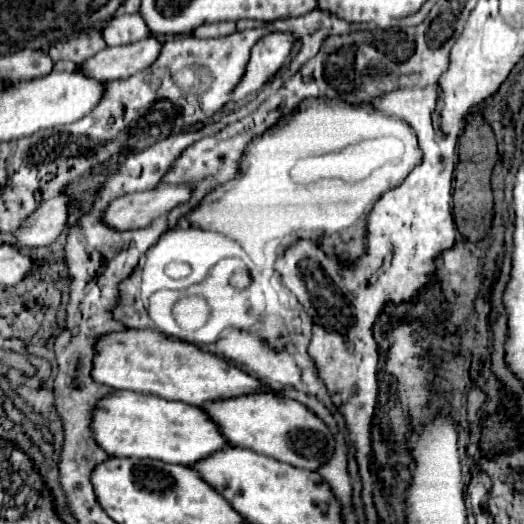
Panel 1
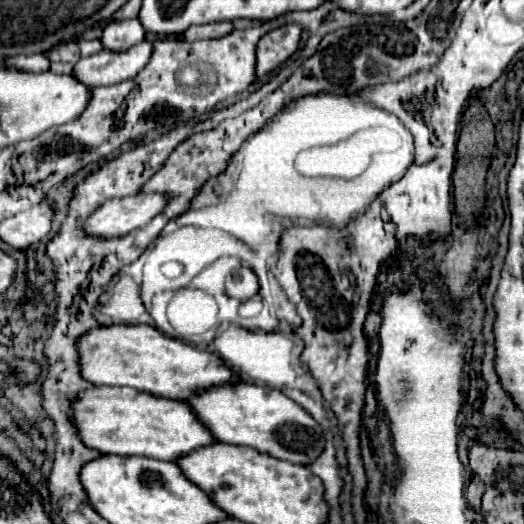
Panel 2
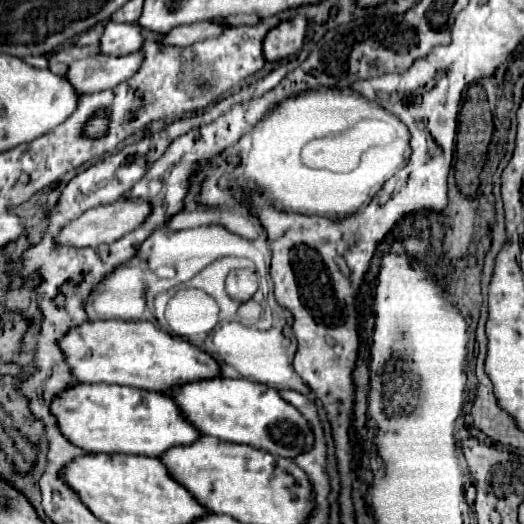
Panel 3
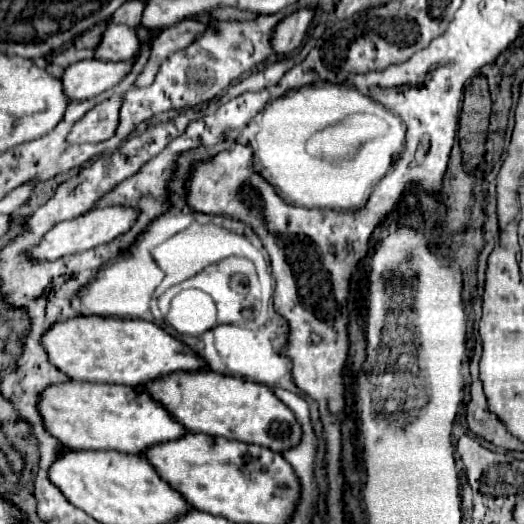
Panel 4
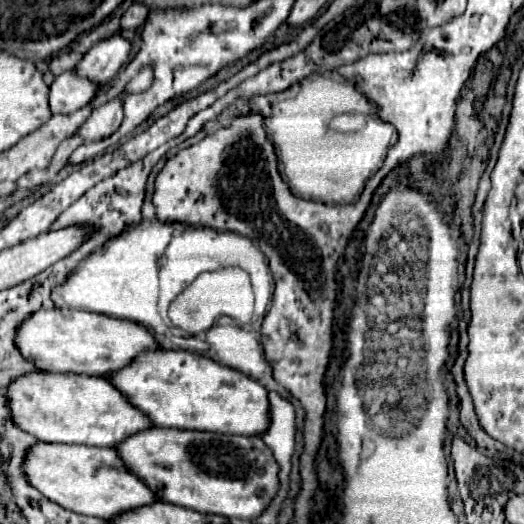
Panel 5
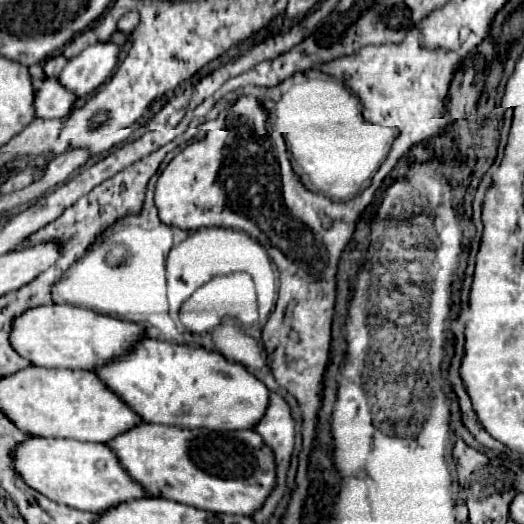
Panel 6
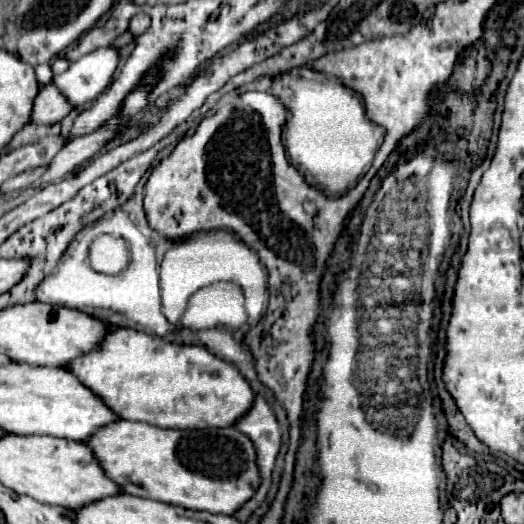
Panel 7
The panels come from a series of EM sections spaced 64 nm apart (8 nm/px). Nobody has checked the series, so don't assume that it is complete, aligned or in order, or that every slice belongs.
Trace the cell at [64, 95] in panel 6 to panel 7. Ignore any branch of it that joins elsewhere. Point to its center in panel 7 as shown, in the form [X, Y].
[50, 107]

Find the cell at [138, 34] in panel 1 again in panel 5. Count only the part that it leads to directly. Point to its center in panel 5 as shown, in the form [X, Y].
[107, 58]

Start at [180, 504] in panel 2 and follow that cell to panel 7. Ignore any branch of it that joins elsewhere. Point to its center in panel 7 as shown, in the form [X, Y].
[66, 473]

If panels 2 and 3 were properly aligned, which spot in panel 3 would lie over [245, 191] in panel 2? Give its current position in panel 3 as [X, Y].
[245, 191]

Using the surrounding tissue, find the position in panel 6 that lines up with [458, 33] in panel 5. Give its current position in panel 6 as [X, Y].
[451, 34]

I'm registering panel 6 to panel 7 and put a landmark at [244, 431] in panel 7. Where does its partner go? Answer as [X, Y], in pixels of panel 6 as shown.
[251, 430]

